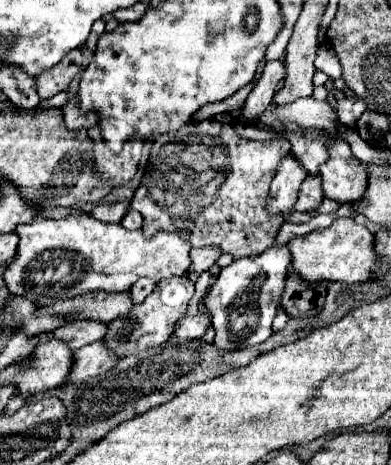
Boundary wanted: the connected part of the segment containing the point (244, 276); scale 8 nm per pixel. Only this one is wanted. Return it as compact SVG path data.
M285 245L279 247L271 247L267 251L263 251L257 257L243 257L233 261L231 265L223 267L219 271L217 281L213 283L213 287L209 289L209 293L203 299L203 305L207 309L207 313L211 315L211 325L215 329L215 341L213 345L219 351L235 351L235 349L243 349L243 347L251 347L251 345L259 345L265 339L271 337L271 323L281 307L281 293L285 287L285 279L289 273L289 265L291 265L291 253L287 251Z

